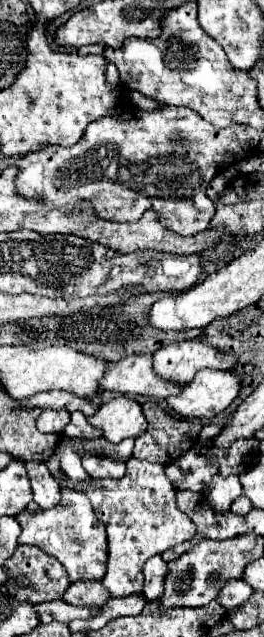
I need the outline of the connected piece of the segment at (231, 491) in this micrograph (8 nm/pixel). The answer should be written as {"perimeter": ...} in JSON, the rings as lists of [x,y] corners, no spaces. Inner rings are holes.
{"perimeter":[[[216,474],[210,482],[210,486],[204,490],[206,500],[210,502],[214,514],[226,514],[230,512],[230,504],[242,496],[242,484],[238,476],[220,476]]]}

